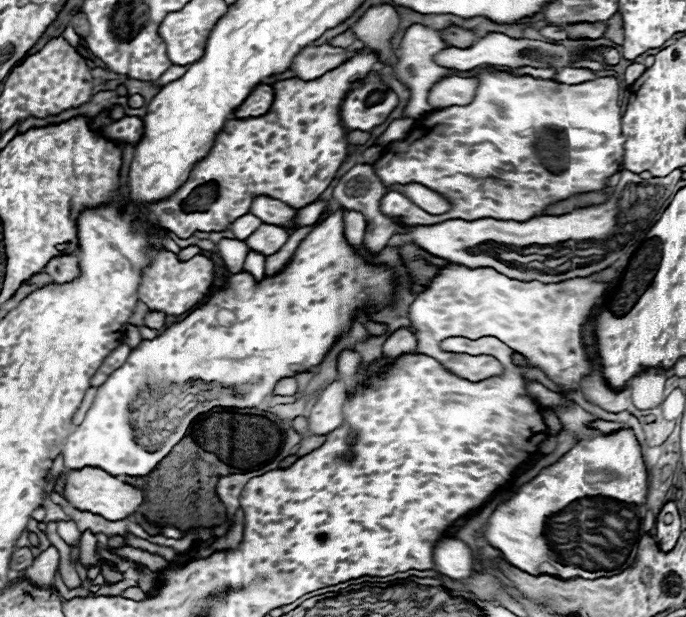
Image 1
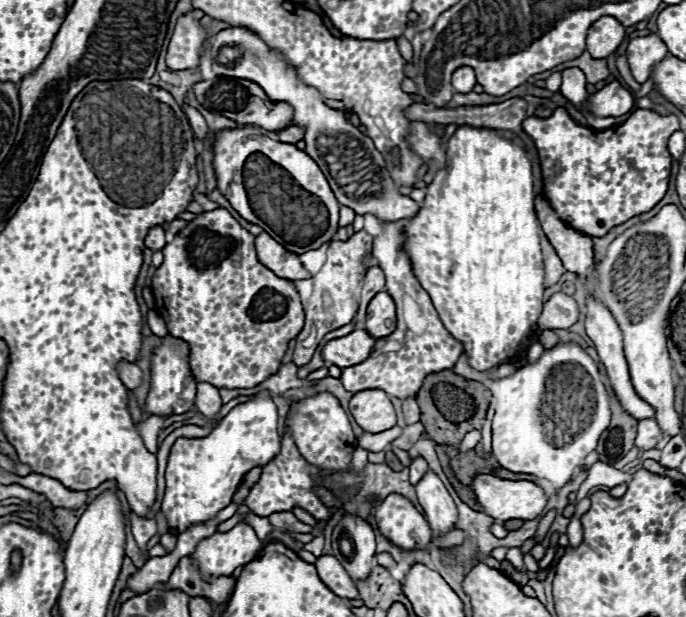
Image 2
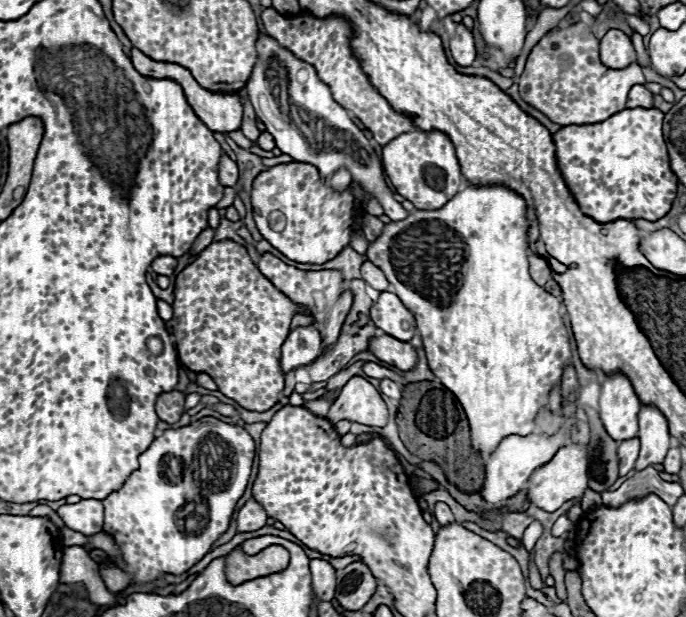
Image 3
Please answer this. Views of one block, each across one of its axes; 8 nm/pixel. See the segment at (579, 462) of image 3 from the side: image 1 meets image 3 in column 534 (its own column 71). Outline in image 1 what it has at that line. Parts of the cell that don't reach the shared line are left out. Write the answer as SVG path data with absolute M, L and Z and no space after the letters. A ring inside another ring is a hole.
M80 468L78 472L66 474L66 486L64 486L64 498L70 506L98 514L106 520L122 520L136 512L136 508L142 504L142 492L130 484L120 482L116 476L110 476L108 472L100 468Z

